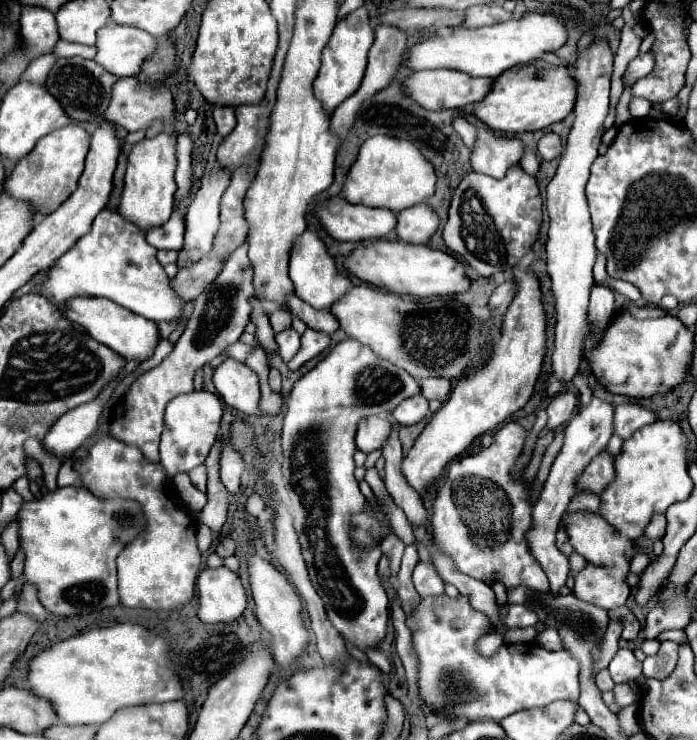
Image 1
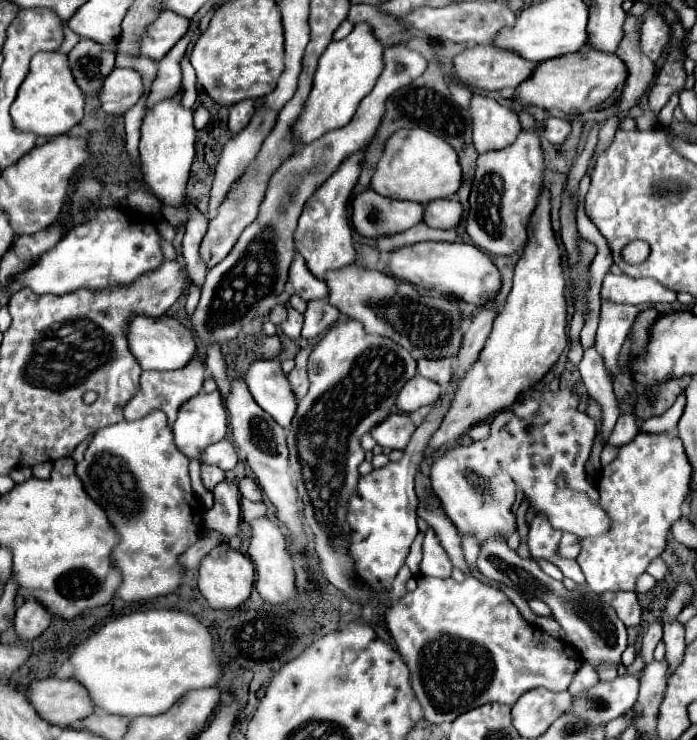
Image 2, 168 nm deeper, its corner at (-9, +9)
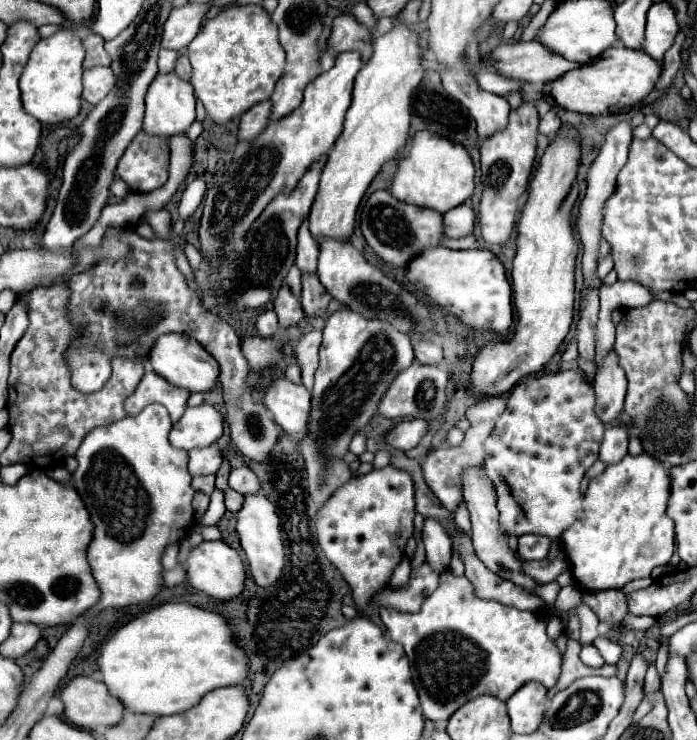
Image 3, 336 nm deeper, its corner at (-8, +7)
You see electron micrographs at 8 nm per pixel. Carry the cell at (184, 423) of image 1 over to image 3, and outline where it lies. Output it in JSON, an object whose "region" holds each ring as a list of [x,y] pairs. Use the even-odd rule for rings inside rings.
{"region":[[[210,403],[188,407],[178,423],[170,431],[170,443],[178,449],[208,447],[216,443],[224,433],[224,417]]]}

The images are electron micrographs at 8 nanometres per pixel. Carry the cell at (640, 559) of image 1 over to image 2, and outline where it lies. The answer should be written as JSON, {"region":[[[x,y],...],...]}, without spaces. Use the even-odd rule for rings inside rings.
{"region":[[[655,558],[647,568],[647,572],[655,578],[656,581],[661,581],[670,573],[668,566],[661,558]]]}

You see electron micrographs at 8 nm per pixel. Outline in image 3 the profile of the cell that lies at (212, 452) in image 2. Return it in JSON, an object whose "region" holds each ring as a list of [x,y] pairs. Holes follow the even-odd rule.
{"region":[[[216,443],[208,445],[208,447],[196,447],[196,449],[188,451],[188,455],[190,455],[190,463],[188,463],[190,475],[216,473],[224,461]]]}

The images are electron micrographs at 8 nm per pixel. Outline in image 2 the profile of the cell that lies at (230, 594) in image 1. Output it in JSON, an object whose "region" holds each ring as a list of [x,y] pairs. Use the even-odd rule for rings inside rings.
{"region":[[[219,543],[201,559],[199,577],[197,577],[199,591],[213,609],[235,609],[235,607],[239,607],[251,595],[253,579],[255,579],[255,567],[253,567],[251,559],[247,559],[241,551],[231,549],[229,543]]]}

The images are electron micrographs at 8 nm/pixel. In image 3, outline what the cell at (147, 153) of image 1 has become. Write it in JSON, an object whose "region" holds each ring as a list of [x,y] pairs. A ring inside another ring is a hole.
{"region":[[[176,73],[156,75],[146,93],[146,115],[144,115],[142,131],[148,135],[160,135],[168,139],[174,135],[184,135],[196,119],[194,103],[196,99],[194,99],[194,89],[190,83],[182,81]]]}

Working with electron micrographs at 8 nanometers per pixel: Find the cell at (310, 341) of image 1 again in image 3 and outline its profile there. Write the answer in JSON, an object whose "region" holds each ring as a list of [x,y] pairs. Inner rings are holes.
{"region":[[[304,275],[302,277],[302,299],[300,299],[300,303],[302,303],[302,309],[304,309],[308,319],[322,317],[326,313],[330,299],[332,297],[324,291],[324,287],[316,275]]]}

